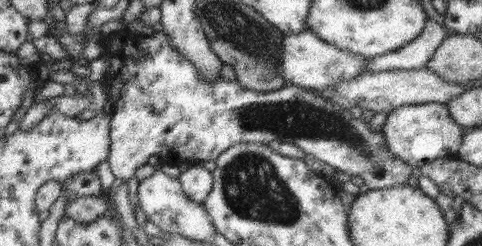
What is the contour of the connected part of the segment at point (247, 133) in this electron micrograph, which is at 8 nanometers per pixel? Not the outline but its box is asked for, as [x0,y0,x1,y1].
[101,29,413,190]

